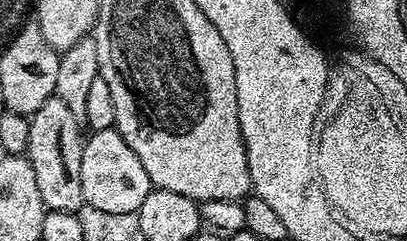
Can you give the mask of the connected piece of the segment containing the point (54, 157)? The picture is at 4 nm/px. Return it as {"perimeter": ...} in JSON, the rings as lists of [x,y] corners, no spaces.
{"perimeter":[[[53,97],[27,119],[30,128],[30,144],[28,145],[27,159],[34,168],[34,176],[38,183],[38,192],[42,195],[42,204],[45,211],[77,213],[84,205],[82,196],[82,152],[86,141],[85,135],[80,135],[80,126],[82,130],[81,119],[66,108],[66,104],[61,98]]]}

